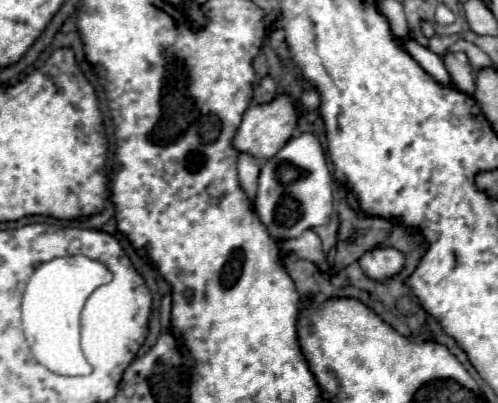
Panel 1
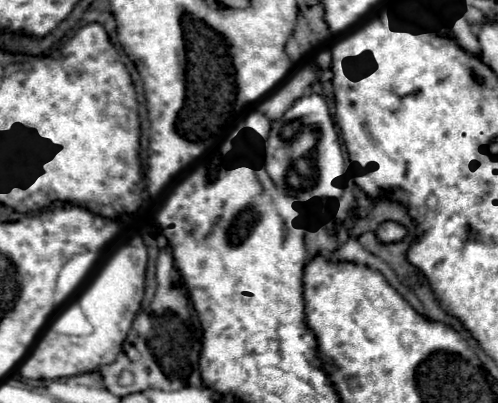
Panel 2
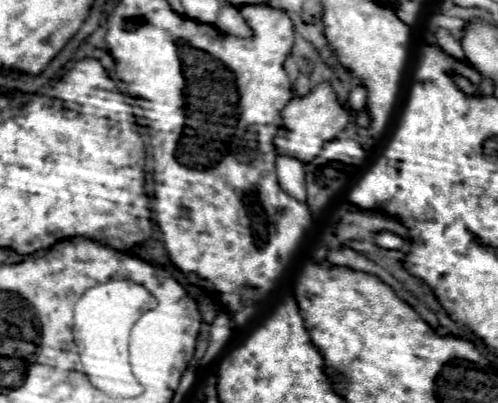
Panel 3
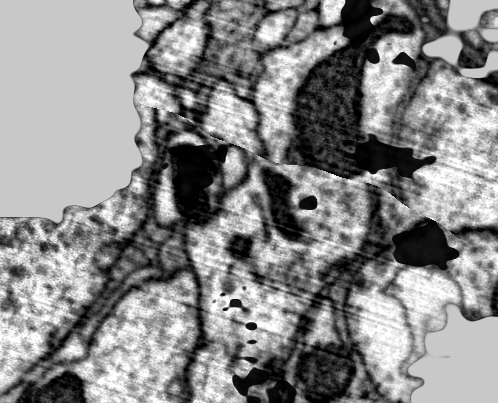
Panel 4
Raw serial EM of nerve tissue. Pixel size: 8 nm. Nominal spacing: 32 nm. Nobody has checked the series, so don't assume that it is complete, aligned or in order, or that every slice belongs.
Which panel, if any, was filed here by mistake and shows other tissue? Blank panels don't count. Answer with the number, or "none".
none

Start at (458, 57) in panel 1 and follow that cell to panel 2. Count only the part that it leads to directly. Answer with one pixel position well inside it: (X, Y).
(462, 31)

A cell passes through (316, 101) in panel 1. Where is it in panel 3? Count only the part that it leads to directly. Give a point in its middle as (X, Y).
(358, 99)

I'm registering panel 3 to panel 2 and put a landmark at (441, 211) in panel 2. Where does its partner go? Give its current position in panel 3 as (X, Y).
(441, 218)

